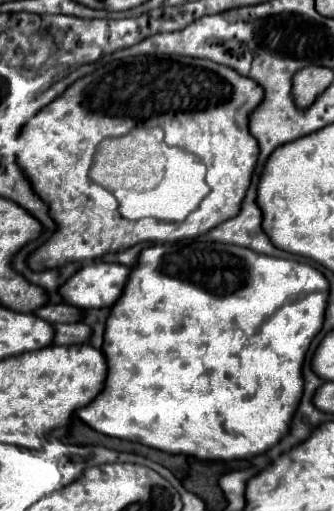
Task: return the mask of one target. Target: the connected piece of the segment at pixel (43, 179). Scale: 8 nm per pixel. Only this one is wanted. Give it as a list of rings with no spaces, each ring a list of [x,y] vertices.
[[[137,56],[115,60],[77,80],[65,94],[31,118],[17,140],[17,164],[23,166],[37,194],[43,200],[47,198],[51,216],[59,226],[53,238],[31,254],[29,268],[43,272],[69,262],[95,260],[105,254],[123,252],[129,246],[147,242],[139,240],[137,230],[133,236],[129,234],[127,220],[119,214],[113,194],[93,184],[87,176],[87,162],[93,162],[97,146],[105,138],[123,136],[135,126],[163,128],[167,146],[183,148],[207,166],[211,192],[187,220],[177,226],[171,224],[173,242],[199,238],[207,230],[231,220],[231,216],[239,212],[239,204],[243,204],[243,196],[251,186],[257,166],[259,144],[249,132],[249,116],[259,108],[263,98],[263,88],[251,78],[211,60],[189,56]]]

